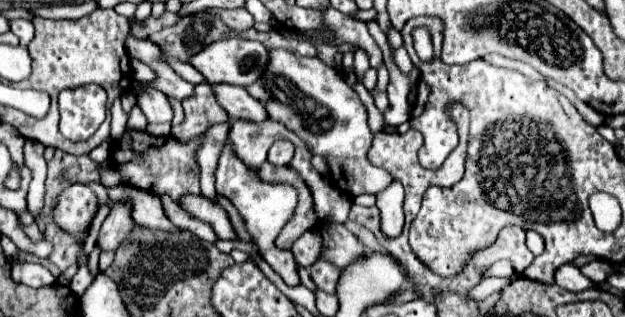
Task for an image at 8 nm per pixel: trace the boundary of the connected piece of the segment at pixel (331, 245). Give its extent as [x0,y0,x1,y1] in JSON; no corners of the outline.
[322,224,368,270]

